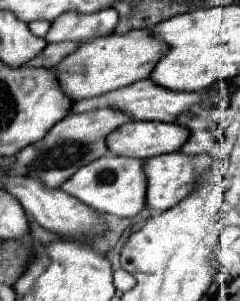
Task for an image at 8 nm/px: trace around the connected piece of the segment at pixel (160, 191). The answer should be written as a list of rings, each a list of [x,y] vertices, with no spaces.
[[[181,151],[157,155],[145,161],[145,175],[147,175],[147,207],[161,213],[171,207],[175,207],[183,197],[191,195],[199,181],[209,179],[215,169],[215,157],[213,155],[185,155]]]

